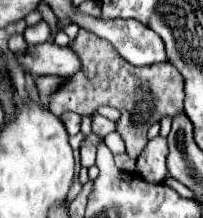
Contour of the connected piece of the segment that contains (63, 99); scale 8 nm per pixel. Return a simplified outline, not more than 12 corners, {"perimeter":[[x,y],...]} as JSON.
{"perimeter":[[80,29],[82,67],[48,97],[54,115],[122,115],[136,159],[148,129],[182,111],[184,81],[168,61],[134,67]]}

